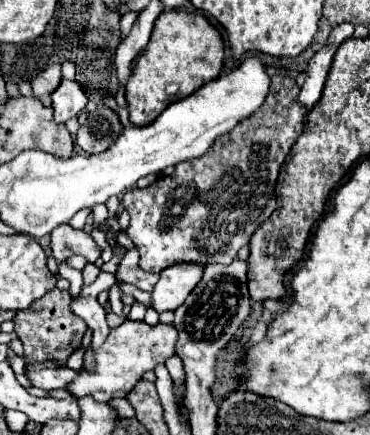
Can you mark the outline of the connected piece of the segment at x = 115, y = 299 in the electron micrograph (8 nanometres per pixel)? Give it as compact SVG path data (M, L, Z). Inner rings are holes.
M116 280L116 283L110 288L109 291L109 304L111 306L112 312L116 314L121 314L123 311L124 304L121 301L122 292L120 291L121 282Z

